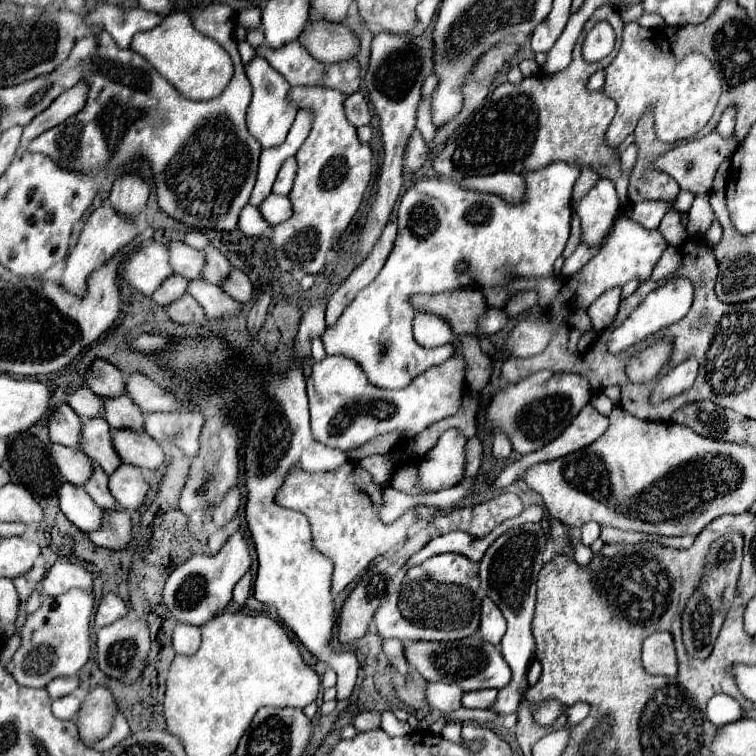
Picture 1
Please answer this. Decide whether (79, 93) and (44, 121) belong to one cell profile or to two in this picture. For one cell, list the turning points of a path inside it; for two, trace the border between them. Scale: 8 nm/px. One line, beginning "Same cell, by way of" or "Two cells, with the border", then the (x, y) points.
Same cell, by way of (57, 112)

